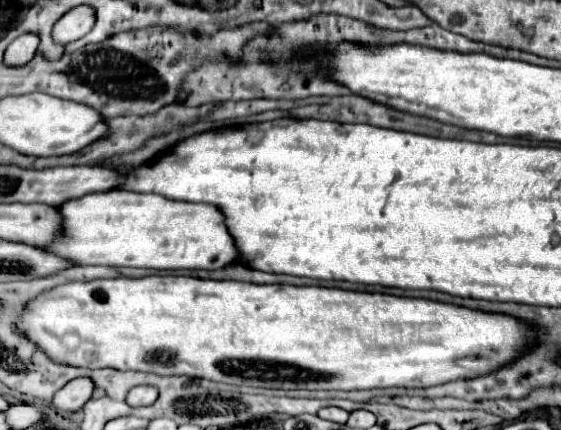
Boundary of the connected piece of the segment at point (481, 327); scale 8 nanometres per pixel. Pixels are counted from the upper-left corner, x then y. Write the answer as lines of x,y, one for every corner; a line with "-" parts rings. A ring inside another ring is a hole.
142,277
142,279
94,279
94,281
78,281
64,283
54,289
40,293
24,305
16,321
16,333
34,343
46,357
54,363
86,367
86,369
118,369
118,371
142,371
154,375
188,375
198,379
198,375
212,375
212,381
230,383
230,385
246,385
246,387
266,387
266,389
374,389
374,387
432,387
442,385
456,379
478,377
490,373
510,359
518,357
522,349
530,347
536,339
536,331
526,323
500,313
480,313
458,305
434,303
428,299
404,299
382,293
354,293
344,289
326,289
326,287
296,287
296,285
256,285
242,281
214,281
214,279
196,279
196,277

